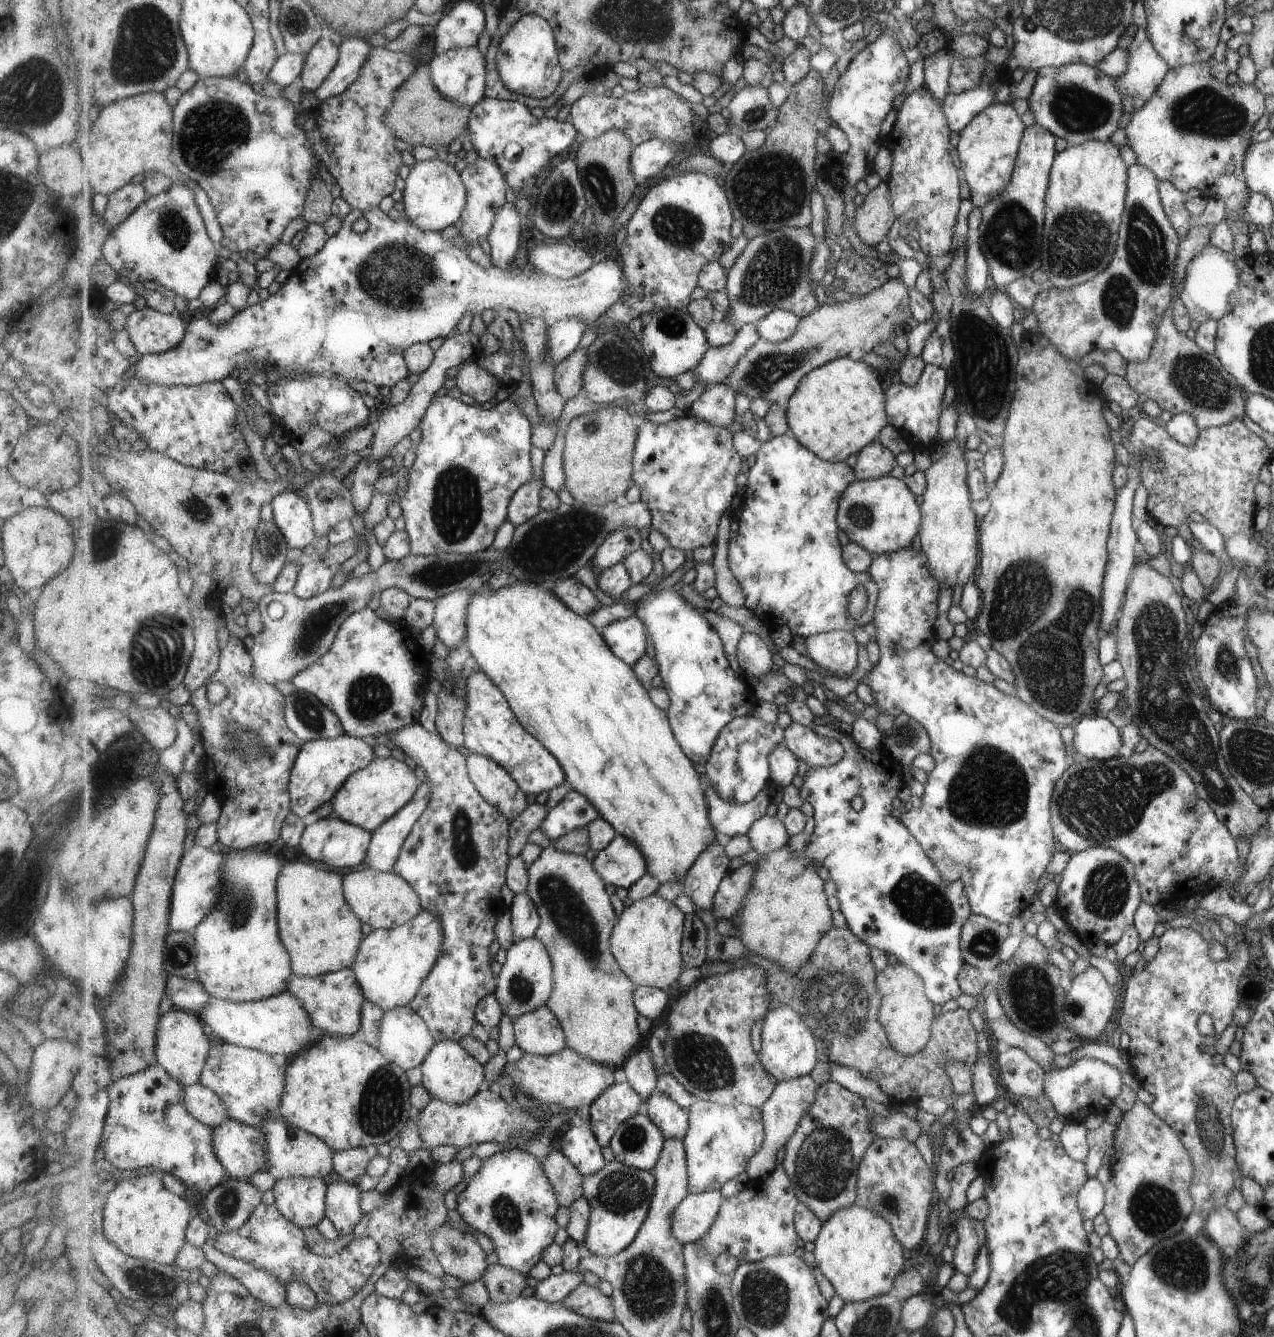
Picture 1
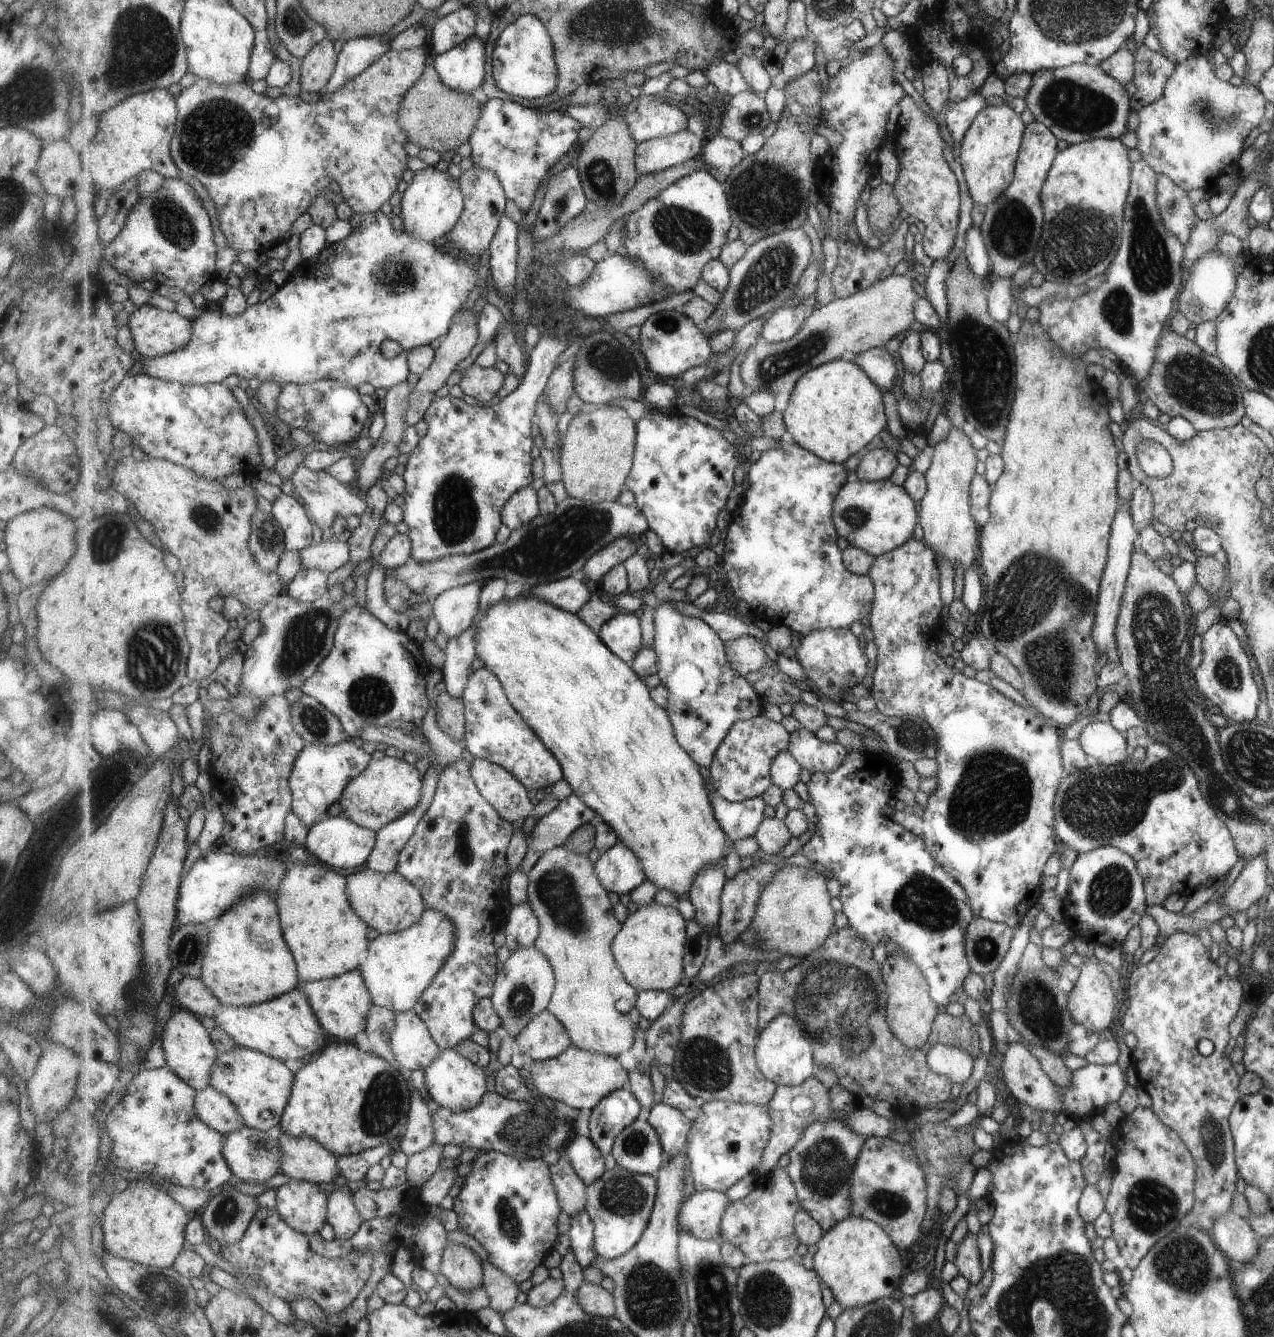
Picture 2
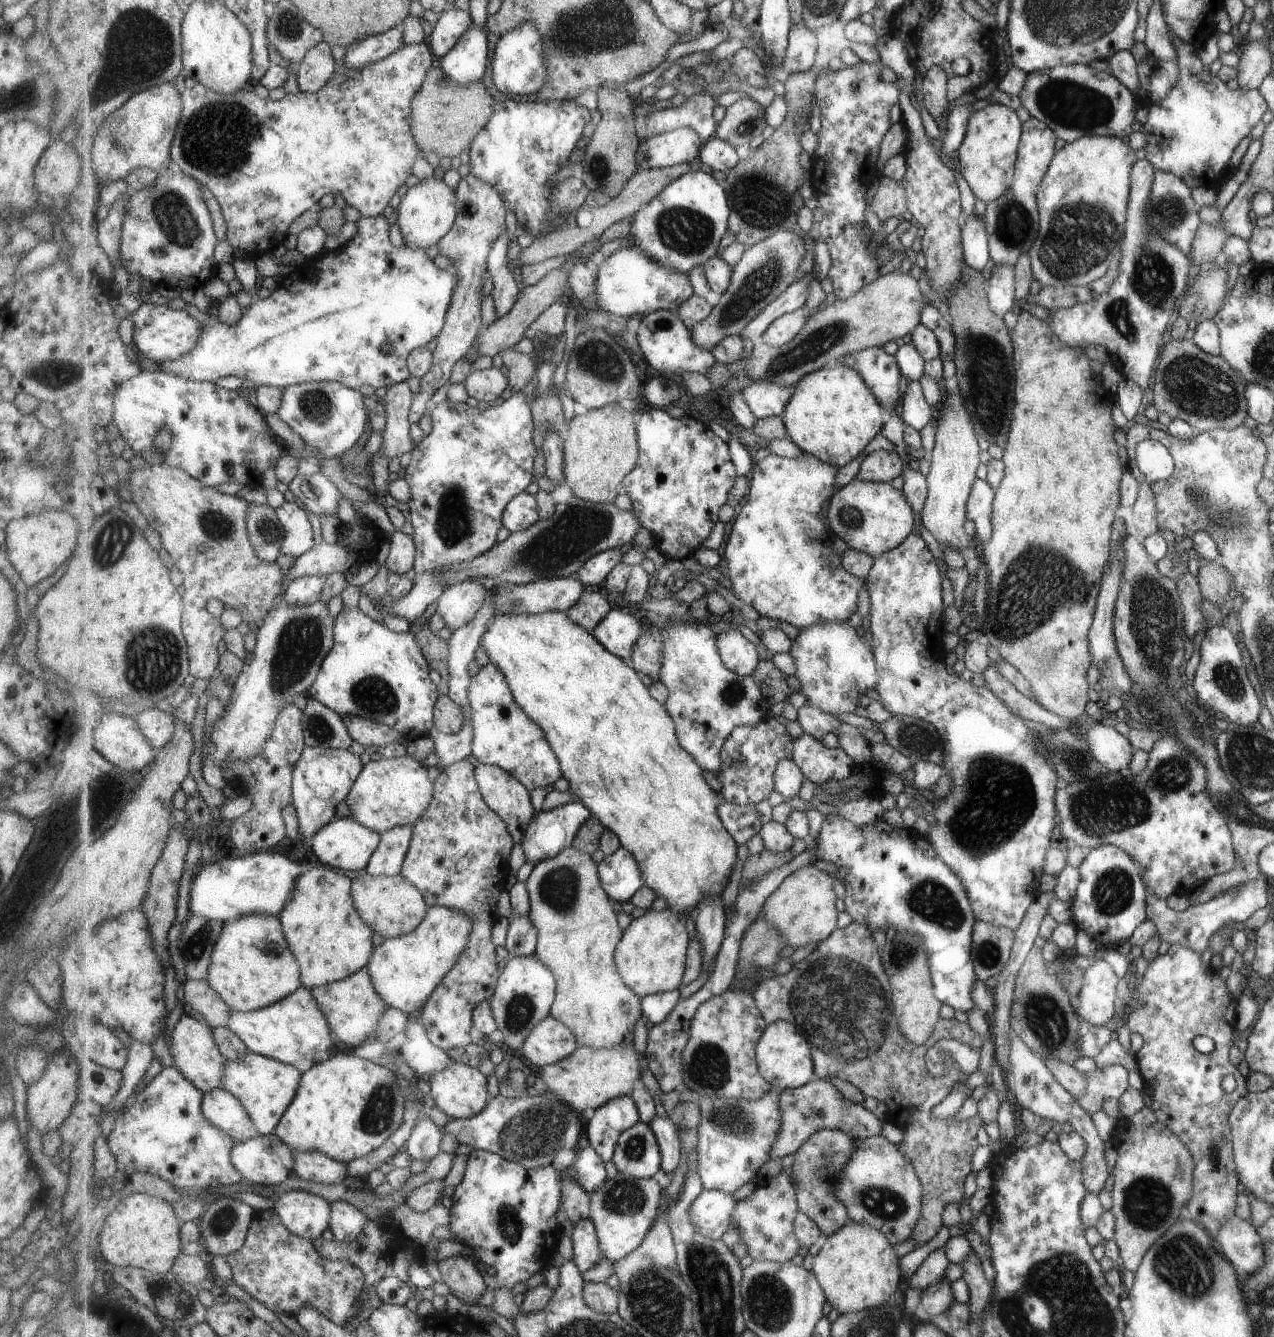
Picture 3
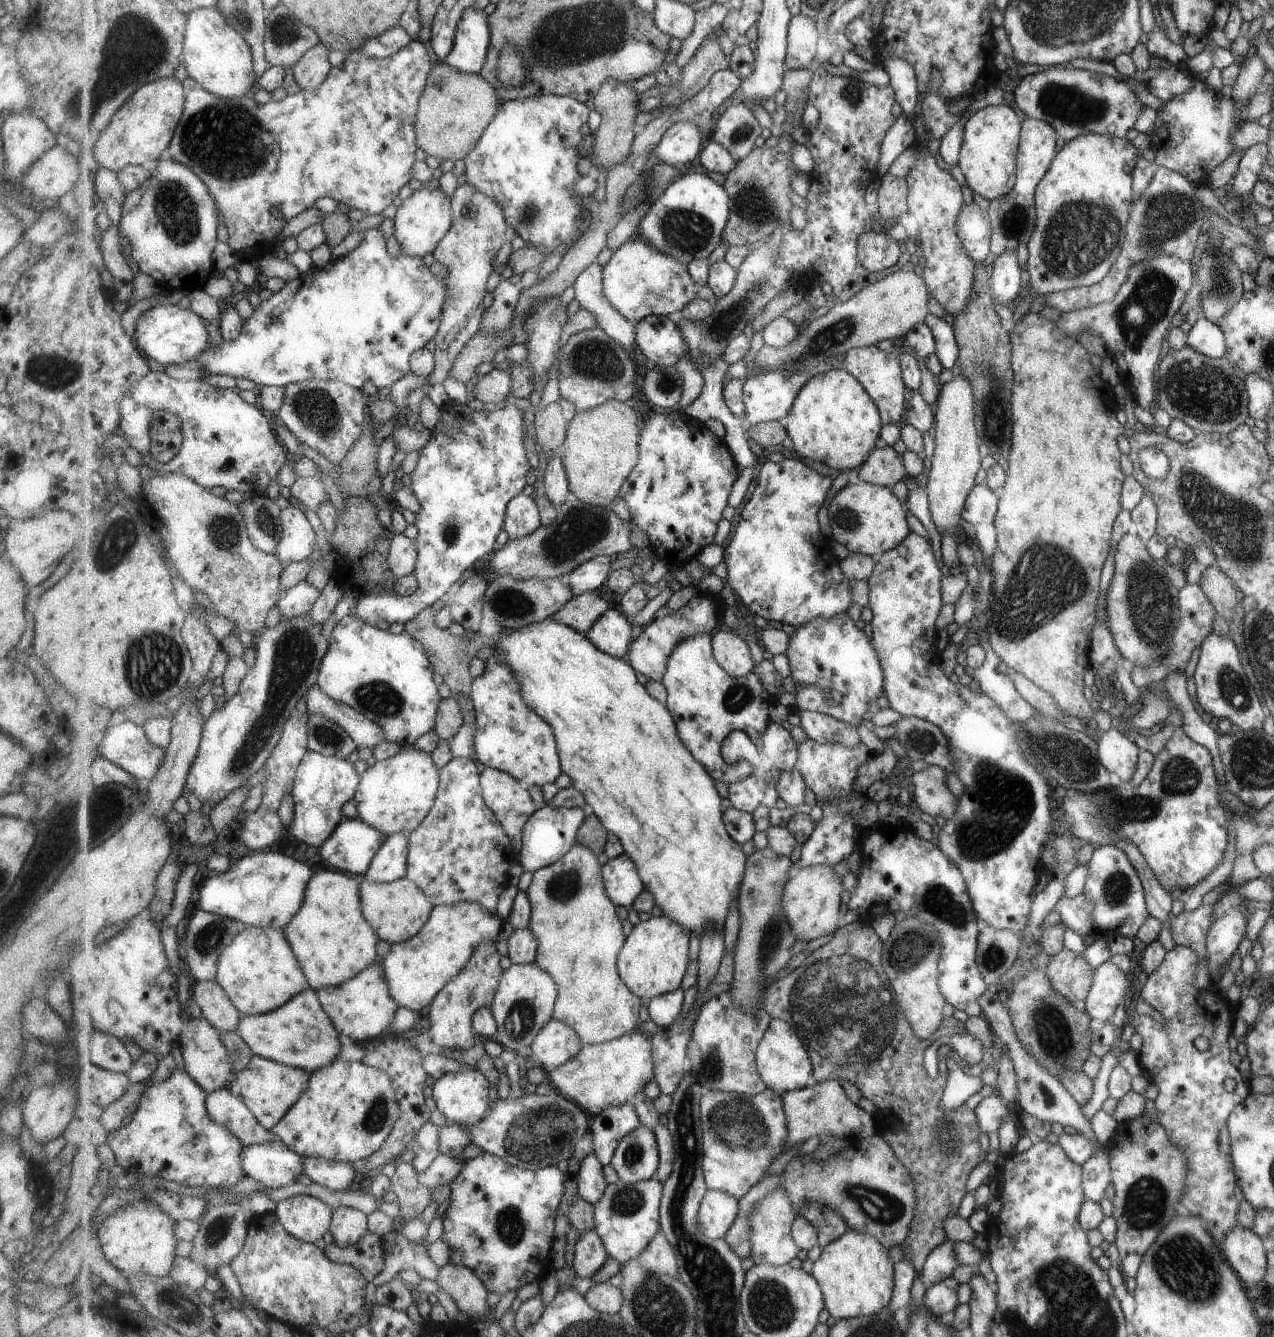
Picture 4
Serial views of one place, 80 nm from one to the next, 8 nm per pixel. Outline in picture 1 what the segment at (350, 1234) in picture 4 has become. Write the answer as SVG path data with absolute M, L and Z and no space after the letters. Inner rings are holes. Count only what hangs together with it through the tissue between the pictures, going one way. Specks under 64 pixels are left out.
M341 1180L328 1185L326 1213L339 1236L351 1234L361 1222L362 1192L356 1183Z

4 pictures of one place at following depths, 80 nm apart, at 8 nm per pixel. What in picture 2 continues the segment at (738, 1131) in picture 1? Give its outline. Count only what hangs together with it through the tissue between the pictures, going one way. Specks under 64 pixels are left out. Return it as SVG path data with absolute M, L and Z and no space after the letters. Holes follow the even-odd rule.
M706 1101L703 1112L693 1121L690 1128L687 1155L692 1160L692 1173L697 1191L725 1191L735 1182L745 1178L760 1166L764 1152L772 1138L772 1112L768 1104L736 1103L733 1101Z

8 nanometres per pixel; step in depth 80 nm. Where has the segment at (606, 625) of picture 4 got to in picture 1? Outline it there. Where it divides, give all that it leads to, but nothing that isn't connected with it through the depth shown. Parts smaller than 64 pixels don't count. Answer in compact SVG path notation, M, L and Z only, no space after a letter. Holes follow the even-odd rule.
M635 614L608 624L601 632L612 651L632 665L645 654L645 628L645 623Z

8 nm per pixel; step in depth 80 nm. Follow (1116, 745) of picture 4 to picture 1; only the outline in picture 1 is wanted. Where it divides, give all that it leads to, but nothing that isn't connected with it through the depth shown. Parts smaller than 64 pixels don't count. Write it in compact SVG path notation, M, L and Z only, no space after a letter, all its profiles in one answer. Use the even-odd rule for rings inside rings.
M1099 715L1097 718L1082 718L1073 730L1072 747L1077 757L1104 761L1118 755L1122 738L1119 729L1107 718Z

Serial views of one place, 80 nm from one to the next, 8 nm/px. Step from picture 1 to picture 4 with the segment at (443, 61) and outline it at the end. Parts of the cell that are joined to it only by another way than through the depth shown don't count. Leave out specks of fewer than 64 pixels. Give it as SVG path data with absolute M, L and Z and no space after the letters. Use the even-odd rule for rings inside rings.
M471 6L464 10L462 21L458 24L455 44L451 54L444 62L461 72L480 74L487 62L488 50L492 40L492 26L489 15Z

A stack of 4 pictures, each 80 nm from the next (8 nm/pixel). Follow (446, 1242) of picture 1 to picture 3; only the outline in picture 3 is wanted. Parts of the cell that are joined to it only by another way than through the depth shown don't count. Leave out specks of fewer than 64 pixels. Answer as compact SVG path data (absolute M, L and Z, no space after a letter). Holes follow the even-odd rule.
M461 1255L449 1257L439 1263L442 1282L461 1302L477 1303L489 1290L488 1284L475 1260Z

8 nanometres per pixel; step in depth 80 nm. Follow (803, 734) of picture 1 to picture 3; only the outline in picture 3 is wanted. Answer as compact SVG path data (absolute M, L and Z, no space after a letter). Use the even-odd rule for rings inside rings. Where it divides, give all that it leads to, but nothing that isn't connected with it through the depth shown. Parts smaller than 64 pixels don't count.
M807 733L794 740L794 761L816 786L835 778L838 781L849 778L857 765L843 747L827 748Z

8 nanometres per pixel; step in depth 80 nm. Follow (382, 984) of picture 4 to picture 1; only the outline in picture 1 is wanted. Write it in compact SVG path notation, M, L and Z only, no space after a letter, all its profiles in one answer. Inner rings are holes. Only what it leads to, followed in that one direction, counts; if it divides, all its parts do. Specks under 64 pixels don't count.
M351 967L316 977L293 974L288 990L301 999L319 1034L353 1037L362 1027L362 1008L367 998Z

